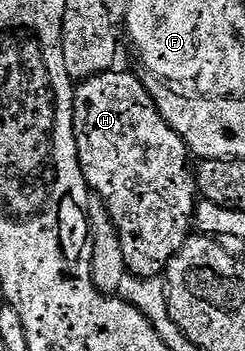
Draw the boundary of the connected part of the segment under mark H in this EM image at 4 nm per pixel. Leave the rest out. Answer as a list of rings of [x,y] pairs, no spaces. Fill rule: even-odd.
[[[117,72],[100,73],[94,77],[87,78],[87,80],[80,82],[76,86],[73,95],[73,134],[75,135],[75,143],[77,144],[77,154],[79,155],[79,163],[81,164],[83,175],[86,177],[86,183],[88,183],[90,190],[96,196],[98,193],[109,205],[108,220],[117,229],[118,237],[122,241],[123,255],[126,259],[128,272],[134,277],[160,278],[164,274],[165,266],[169,264],[170,259],[181,250],[183,243],[191,235],[191,226],[194,224],[194,216],[198,211],[199,202],[197,178],[191,165],[189,169],[189,161],[191,162],[190,149],[160,115],[156,103],[152,99],[152,95],[149,94],[146,82],[141,82],[139,78],[132,77],[129,73]]]

